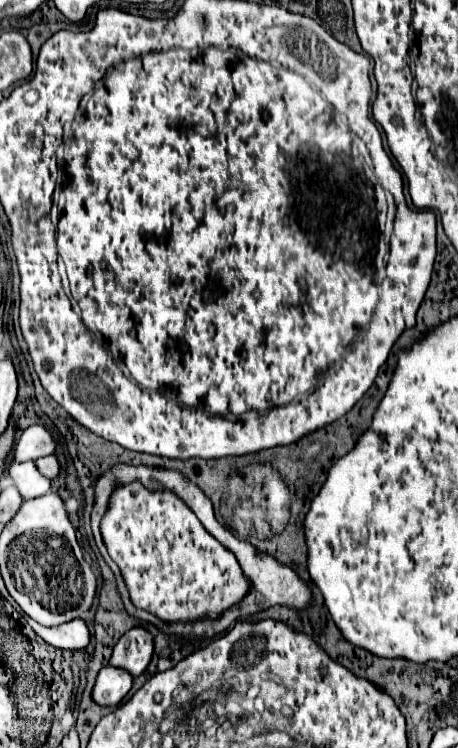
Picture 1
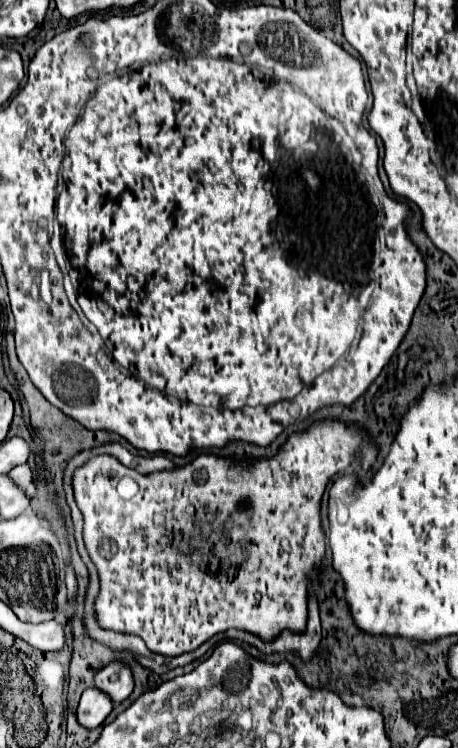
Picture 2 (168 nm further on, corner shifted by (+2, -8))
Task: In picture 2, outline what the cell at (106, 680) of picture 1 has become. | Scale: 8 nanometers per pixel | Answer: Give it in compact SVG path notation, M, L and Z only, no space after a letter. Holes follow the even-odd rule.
M87 688L77 706L77 722L79 726L93 730L103 724L103 720L109 716L111 710L113 710L113 704L111 700L107 700L107 696L95 692L95 688Z

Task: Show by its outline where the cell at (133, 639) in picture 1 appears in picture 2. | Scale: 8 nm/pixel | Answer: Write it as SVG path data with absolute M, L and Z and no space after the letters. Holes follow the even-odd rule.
M111 662L95 674L93 688L105 692L113 702L123 702L133 692L133 678L125 664Z

